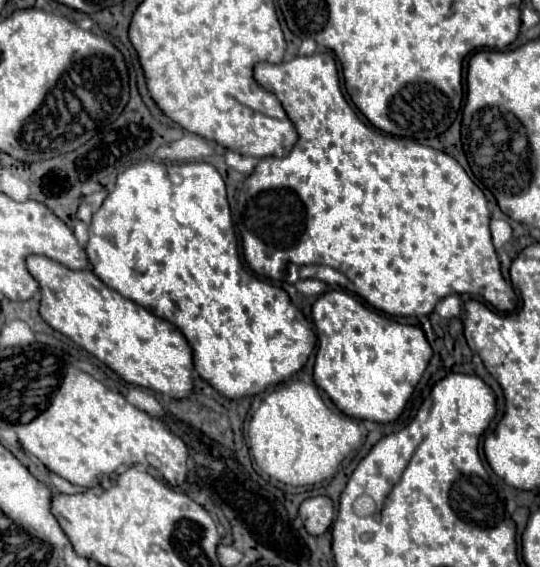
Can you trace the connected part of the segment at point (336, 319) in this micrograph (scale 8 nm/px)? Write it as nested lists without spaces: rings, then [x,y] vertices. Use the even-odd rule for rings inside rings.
[[[328,290],[314,302],[312,320],[318,339],[316,386],[332,398],[342,414],[370,422],[394,422],[432,358],[422,328],[386,318],[338,290]]]

